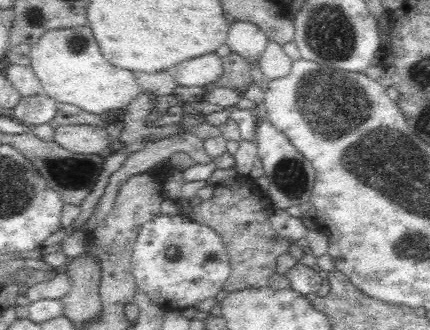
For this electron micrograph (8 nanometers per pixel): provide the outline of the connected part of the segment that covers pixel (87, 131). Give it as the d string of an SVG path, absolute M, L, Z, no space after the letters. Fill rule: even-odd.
M76 124L76 126L56 126L54 142L76 154L104 154L112 152L116 146L110 144L104 126Z

